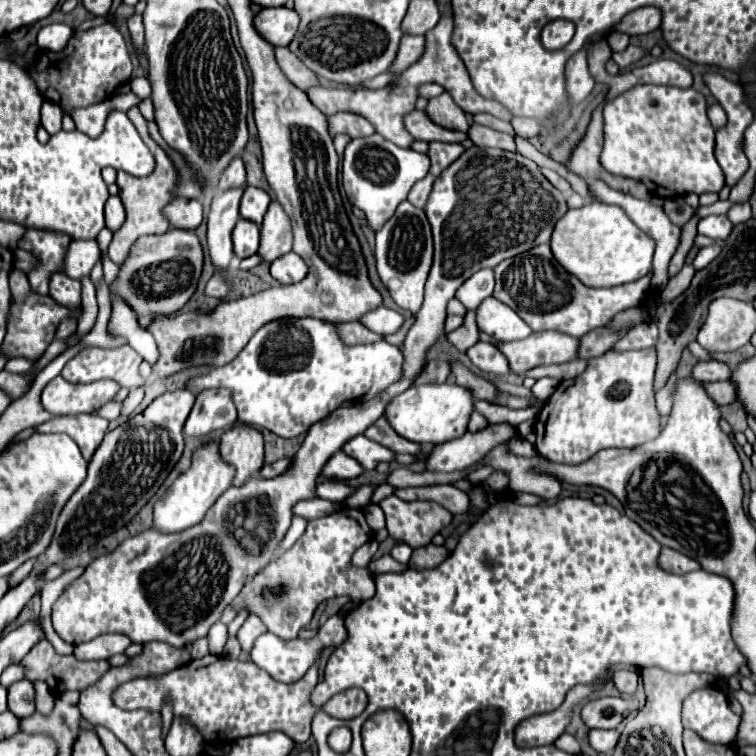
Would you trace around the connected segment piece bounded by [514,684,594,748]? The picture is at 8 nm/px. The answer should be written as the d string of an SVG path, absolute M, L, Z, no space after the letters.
M576 686L568 692L564 704L548 714L538 714L528 720L522 720L516 730L514 730L514 742L518 748L534 748L534 746L546 746L554 744L554 740L564 732L564 728L570 722L572 708L584 698L590 696L594 688L586 686Z

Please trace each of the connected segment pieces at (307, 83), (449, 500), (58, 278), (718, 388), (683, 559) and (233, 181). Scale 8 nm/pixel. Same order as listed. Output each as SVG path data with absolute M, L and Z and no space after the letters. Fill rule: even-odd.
M276 48L276 60L278 60L282 72L286 74L286 78L300 90L306 90L306 88L318 84L318 78L314 76L314 72L310 72L302 64L302 60L298 60L298 56L294 56L288 48Z
M438 484L438 486L420 486L420 488L402 488L394 490L394 494L406 502L412 500L434 500L448 508L452 514L464 514L470 508L470 498L466 492L452 484Z
M54 274L50 280L50 296L70 310L76 310L80 306L80 282L66 274Z
M704 382L702 386L718 406L732 404L736 400L736 388L732 382Z
M662 546L662 550L660 550L658 566L666 572L672 572L672 574L686 574L686 572L700 568L700 564L696 560L692 560L672 548L666 548L666 546Z
M234 158L234 162L222 174L222 178L218 182L218 190L224 192L228 188L240 188L240 186L244 186L244 182L246 182L244 162L242 162L242 158Z

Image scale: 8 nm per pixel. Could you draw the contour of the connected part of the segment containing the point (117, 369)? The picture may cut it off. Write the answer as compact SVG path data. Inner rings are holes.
M130 346L114 350L86 348L64 366L62 378L78 384L110 378L114 382L120 382L122 388L134 390L146 384L144 378L140 378L138 374L140 362L142 356L136 354Z

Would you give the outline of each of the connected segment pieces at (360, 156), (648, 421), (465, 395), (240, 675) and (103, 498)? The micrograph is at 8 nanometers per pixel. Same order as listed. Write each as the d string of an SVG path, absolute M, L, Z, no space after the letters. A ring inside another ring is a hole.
M382 136L354 138L342 158L342 186L348 200L358 206L368 220L368 226L378 232L390 220L400 202L406 200L410 188L428 174L430 158L410 148L400 148Z
M654 348L630 350L630 352L606 352L598 358L588 360L588 368L572 382L572 386L558 386L556 392L548 398L544 408L538 414L534 432L538 434L536 450L540 456L562 462L562 464L582 464L604 448L636 448L644 442L654 440L662 432L660 414L654 402L654 372L656 372L656 352Z
M422 384L412 386L406 392L394 396L384 410L384 418L406 440L418 444L444 444L462 436L468 430L470 416L474 412L472 392L458 384Z
M208 654L200 660L190 660L188 664L158 678L134 678L124 682L114 688L112 698L122 710L160 710L164 694L170 692L174 716L192 720L202 732L204 740L238 740L266 732L284 732L292 740L308 740L312 718L318 712L310 700L317 683L318 678L303 676L299 686L288 686L274 680L266 670L254 666L252 662ZM216 698L220 698L220 702L216 702Z
M188 390L164 392L142 414L136 414L134 418L130 418L128 422L120 424L116 430L112 430L104 436L102 444L98 446L92 460L88 462L86 480L72 494L72 498L66 502L60 518L58 518L56 532L54 532L52 544L46 550L46 564L42 566L42 570L50 564L62 562L64 556L72 556L76 552L80 554L80 552L90 550L90 546L94 546L100 536L108 536L114 530L122 528L146 506L146 502L158 492L158 488L162 486L162 482L166 480L166 476L170 474L170 470L182 456L182 450L184 450L182 428L184 428L184 422L192 410L192 404L194 404L194 394Z

